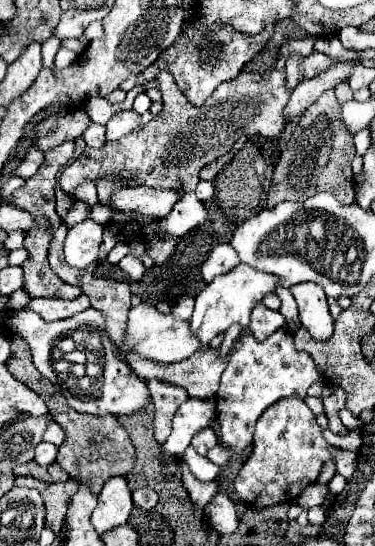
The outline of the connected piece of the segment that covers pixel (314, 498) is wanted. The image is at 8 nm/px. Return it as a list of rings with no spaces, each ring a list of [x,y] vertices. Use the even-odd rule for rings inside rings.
[[[315,482],[315,484],[311,484],[309,488],[305,488],[295,502],[297,502],[299,506],[303,506],[303,508],[313,508],[313,506],[321,506],[327,496],[329,496],[327,486]]]

